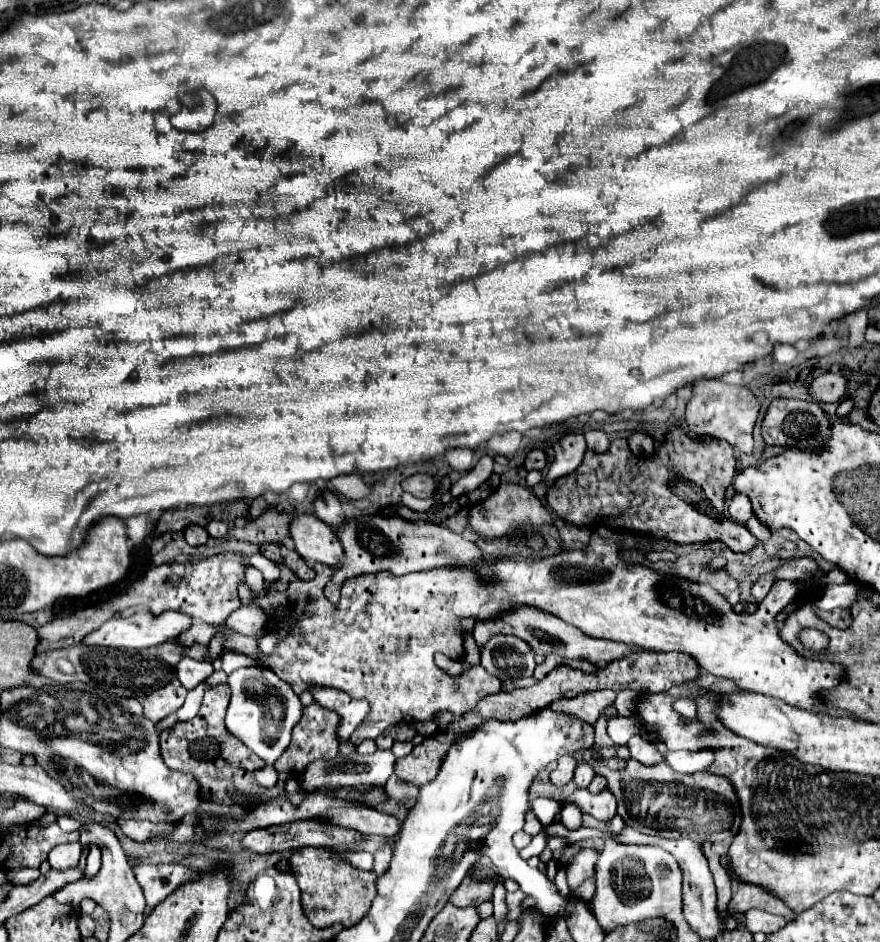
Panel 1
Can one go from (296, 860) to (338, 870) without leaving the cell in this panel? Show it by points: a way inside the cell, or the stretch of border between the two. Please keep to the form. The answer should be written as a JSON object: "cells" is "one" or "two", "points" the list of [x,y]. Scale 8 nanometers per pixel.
{"cells":"one","points":[[307,861],[338,868]]}

